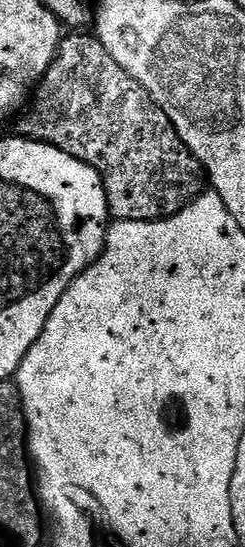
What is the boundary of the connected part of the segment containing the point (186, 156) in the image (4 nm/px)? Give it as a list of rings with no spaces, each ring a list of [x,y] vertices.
[[[72,31],[61,40],[56,52],[56,58],[52,61],[52,66],[49,67],[46,75],[34,90],[34,96],[30,101],[30,108],[27,110],[27,113],[29,112],[28,117],[21,116],[19,118],[19,120],[21,119],[20,129],[18,129],[19,136],[27,137],[29,141],[41,141],[43,145],[53,145],[55,149],[62,150],[66,155],[70,155],[74,159],[94,167],[98,171],[98,175],[104,179],[108,212],[115,220],[161,221],[164,217],[172,217],[175,213],[181,213],[187,205],[192,204],[201,193],[205,192],[206,174],[204,168],[198,163],[196,156],[188,150],[186,143],[182,143],[182,139],[175,127],[170,123],[166,111],[162,111],[162,107],[158,107],[158,103],[154,103],[154,99],[130,74],[122,71],[122,67],[118,67],[118,63],[114,63],[110,51],[106,51],[106,47],[99,37],[95,35],[87,37],[88,35],[84,31]]]

